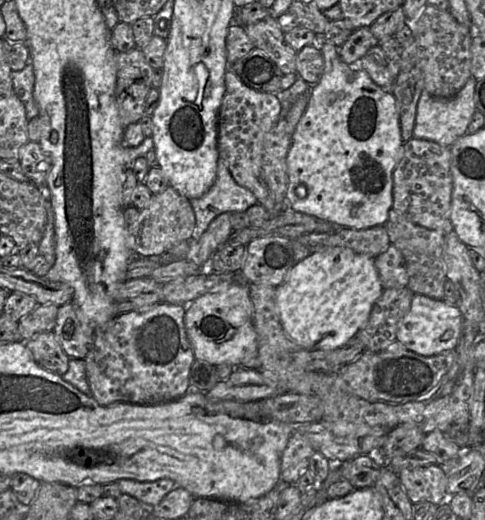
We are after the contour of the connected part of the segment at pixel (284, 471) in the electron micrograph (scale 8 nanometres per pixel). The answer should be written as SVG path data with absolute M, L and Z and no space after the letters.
M294 433L281 455L280 480L286 485L295 485L309 468L310 458L315 452L311 443L299 433Z

